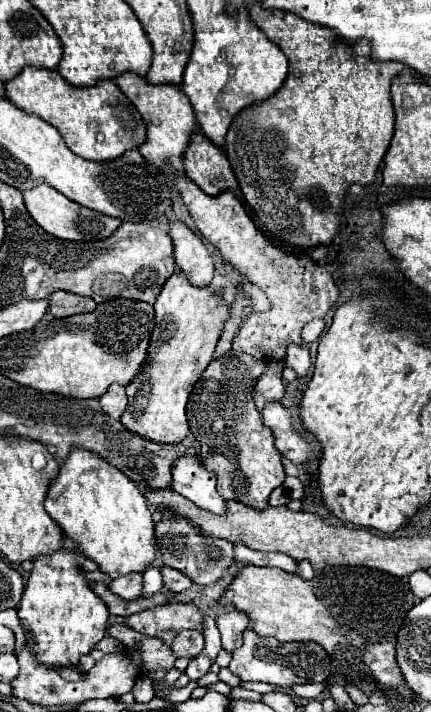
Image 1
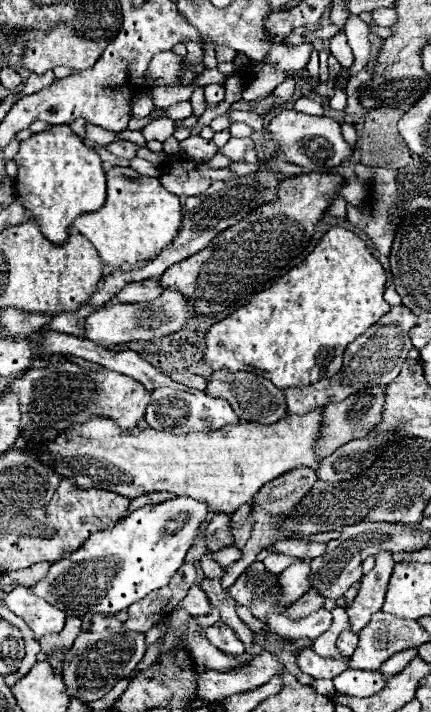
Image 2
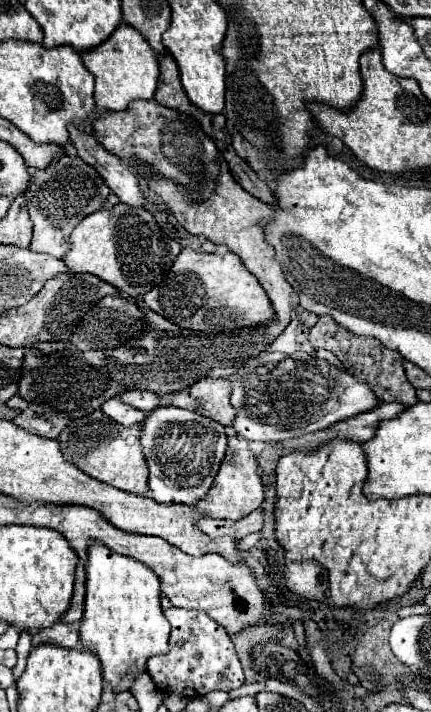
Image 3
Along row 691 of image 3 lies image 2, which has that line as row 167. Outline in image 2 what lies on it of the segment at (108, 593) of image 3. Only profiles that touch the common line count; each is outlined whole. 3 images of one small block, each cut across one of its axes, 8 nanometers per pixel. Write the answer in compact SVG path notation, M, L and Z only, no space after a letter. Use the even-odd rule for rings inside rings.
M114 166L106 172L108 196L100 210L82 214L74 220L74 228L86 236L98 250L104 264L124 266L138 264L160 254L180 228L182 204L176 194L168 192L158 178L142 176L132 168Z

